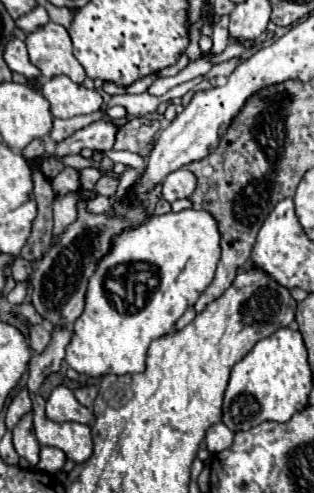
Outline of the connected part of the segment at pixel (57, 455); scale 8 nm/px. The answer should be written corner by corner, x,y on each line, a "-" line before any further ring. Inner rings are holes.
44,446
40,450
40,462
38,462
38,468
42,472
48,472
48,474
56,474
56,470
60,470
64,466
64,460
66,460
66,454
60,450
60,448
52,448
52,446

